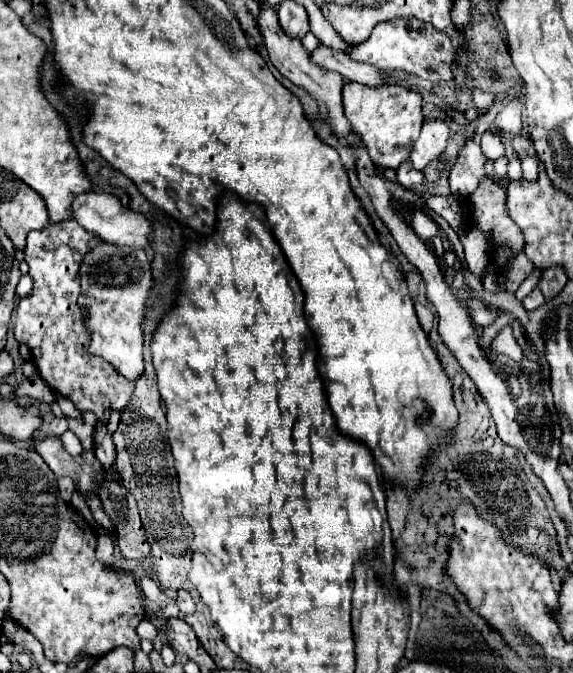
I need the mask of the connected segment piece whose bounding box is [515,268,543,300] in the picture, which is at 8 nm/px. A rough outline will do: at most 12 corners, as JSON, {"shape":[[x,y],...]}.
{"shape":[[535,268],[515,292],[523,300],[537,288],[543,270]]}

